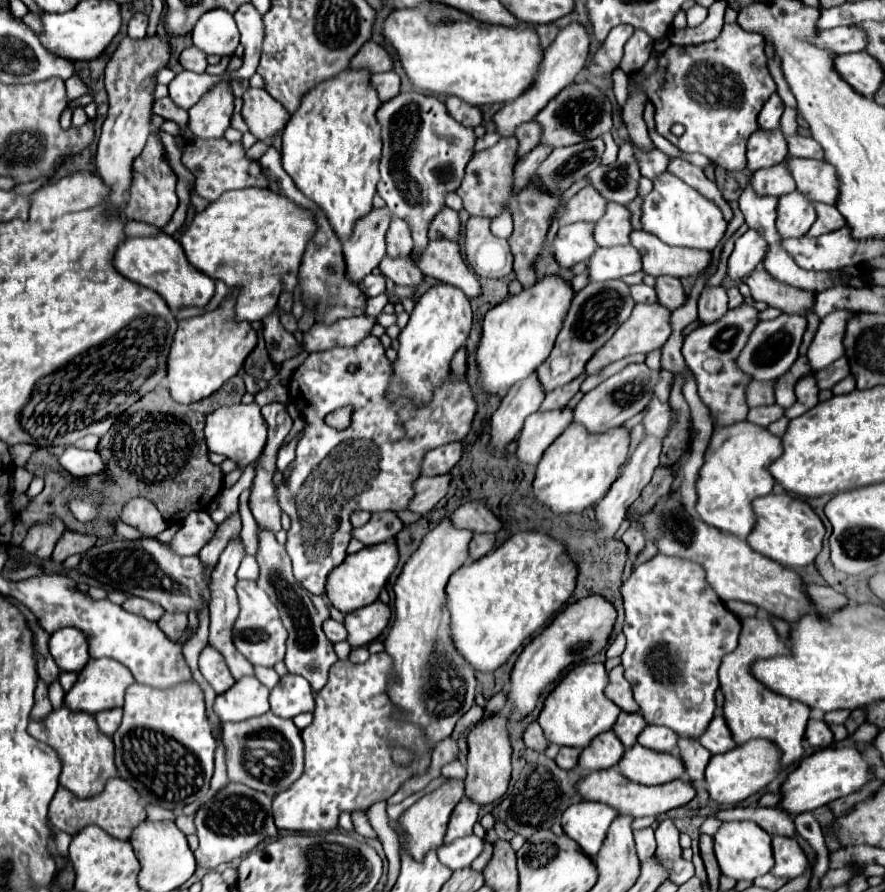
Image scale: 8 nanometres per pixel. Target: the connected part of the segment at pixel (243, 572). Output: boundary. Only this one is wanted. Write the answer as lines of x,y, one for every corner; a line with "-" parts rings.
245,555
243,557
243,561
241,561
241,565
239,565
239,571
237,571
237,577
239,579
257,579
257,561
255,561
255,557
251,557
251,555

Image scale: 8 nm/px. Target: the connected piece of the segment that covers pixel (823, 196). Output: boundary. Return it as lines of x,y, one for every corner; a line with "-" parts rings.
789,157
789,169
797,183
797,191
811,195
813,201
835,205
839,195
837,171
827,161

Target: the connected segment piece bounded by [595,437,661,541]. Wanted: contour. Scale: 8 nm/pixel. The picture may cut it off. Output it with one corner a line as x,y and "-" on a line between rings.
645,437
645,439
641,439
641,443
639,443
637,449
633,451
631,459
625,463
621,475
617,477
617,481
611,485
611,489
605,493
605,497
597,503
595,511
597,511
597,521
601,523
601,533
599,533
599,537
601,537
603,541
605,541
607,537
613,537
613,535
617,533
617,529
619,529
623,517
625,517
627,507
641,495
643,487
651,481
653,471
655,471
657,465
659,465
659,455
661,455
661,439
657,439
657,437

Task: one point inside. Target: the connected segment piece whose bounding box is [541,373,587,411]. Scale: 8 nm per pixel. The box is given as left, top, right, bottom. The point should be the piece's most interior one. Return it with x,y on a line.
557,399

